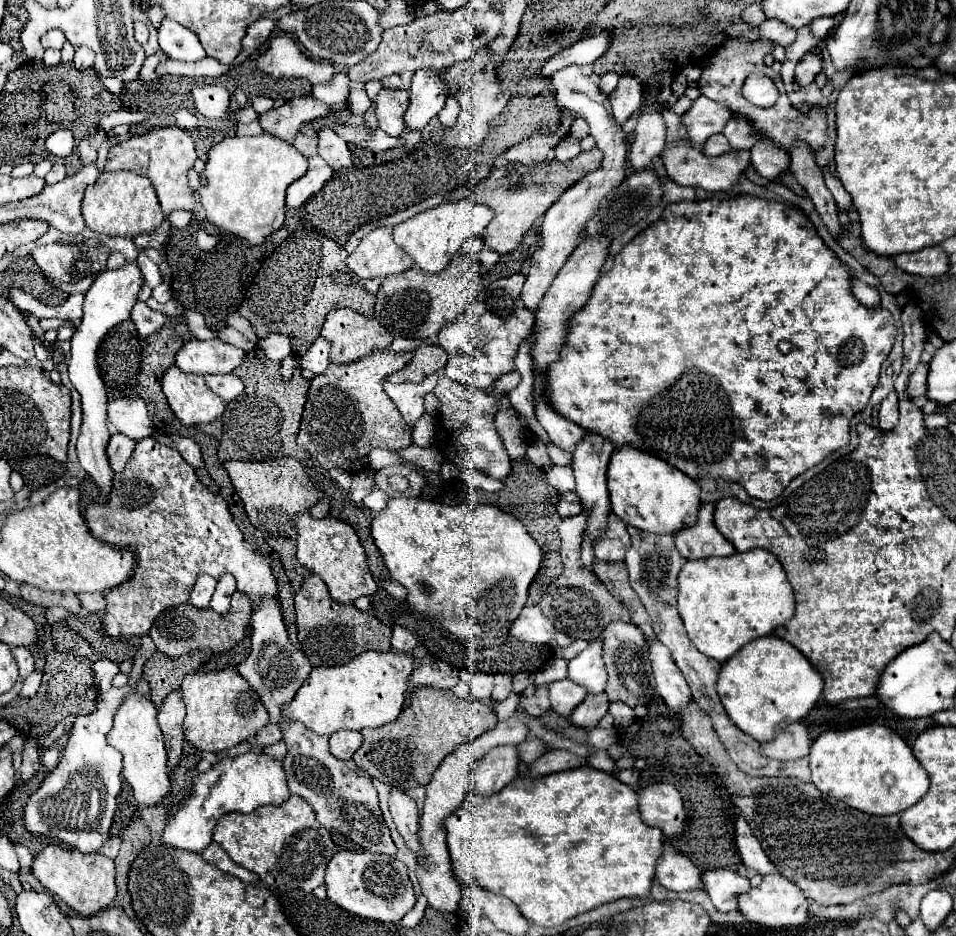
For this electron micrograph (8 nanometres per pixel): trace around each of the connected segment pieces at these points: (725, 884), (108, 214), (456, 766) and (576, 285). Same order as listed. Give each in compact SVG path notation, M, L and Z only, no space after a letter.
M729 869L705 871L703 885L705 885L705 891L711 897L713 905L723 913L739 911L739 905L737 905L739 895L751 889L747 877L741 877Z
M103 171L99 179L85 189L83 217L91 231L123 237L151 233L159 229L159 225L165 221L165 215L159 207L159 199L155 195L151 181L145 175L137 175L133 171L117 171L117 173Z
M517 717L501 721L491 731L483 733L477 741L468 742L463 747L459 747L433 773L433 779L427 785L427 799L425 799L425 807L423 807L423 815L421 815L421 823L419 823L419 827L421 827L419 833L421 833L421 841L423 841L423 849L425 849L427 857L423 859L423 865L417 867L417 877L419 877L419 883L421 883L423 895L429 899L431 907L435 907L439 911L457 911L457 903L463 895L463 891L461 891L461 887L459 887L459 883L457 883L457 879L451 871L453 867L451 867L449 851L447 851L445 819L449 815L453 815L459 809L459 805L465 801L465 797L467 797L467 776L471 768L493 747L499 747L499 745L513 745L515 747L521 741L525 741L527 733L529 733L529 729Z
M583 241L583 245L579 245L569 255L567 263L563 265L563 269L559 271L559 275L551 283L551 289L547 291L547 297L543 297L543 305L539 305L539 313L535 313L537 321L535 321L533 331L537 333L537 339L535 339L535 347L531 351L531 355L533 355L533 367L541 373L541 377L545 373L547 365L553 363L559 357L559 347L563 345L565 333L567 333L567 321L589 299L591 289L593 289L595 281L599 279L599 271L601 271L601 265L605 263L607 253L609 253L607 241L601 241L601 243Z

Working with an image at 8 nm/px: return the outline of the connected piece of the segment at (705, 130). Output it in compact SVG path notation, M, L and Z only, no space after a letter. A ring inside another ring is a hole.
M699 95L699 99L693 101L691 109L681 119L683 127L687 129L685 139L693 145L703 145L707 137L723 131L731 115L727 113L727 109L723 109L723 105L707 99L705 95Z

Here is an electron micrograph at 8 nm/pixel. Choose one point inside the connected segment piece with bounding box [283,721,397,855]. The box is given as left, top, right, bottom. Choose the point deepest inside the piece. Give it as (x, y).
(344, 798)

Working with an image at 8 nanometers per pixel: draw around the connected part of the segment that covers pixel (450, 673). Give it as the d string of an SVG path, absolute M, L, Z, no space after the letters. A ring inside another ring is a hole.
M429 661L429 663L421 663L413 671L409 691L417 685L429 685L429 687L437 687L437 689L451 689L457 683L459 683L459 671L455 667L451 667L449 663L443 663L443 661Z

